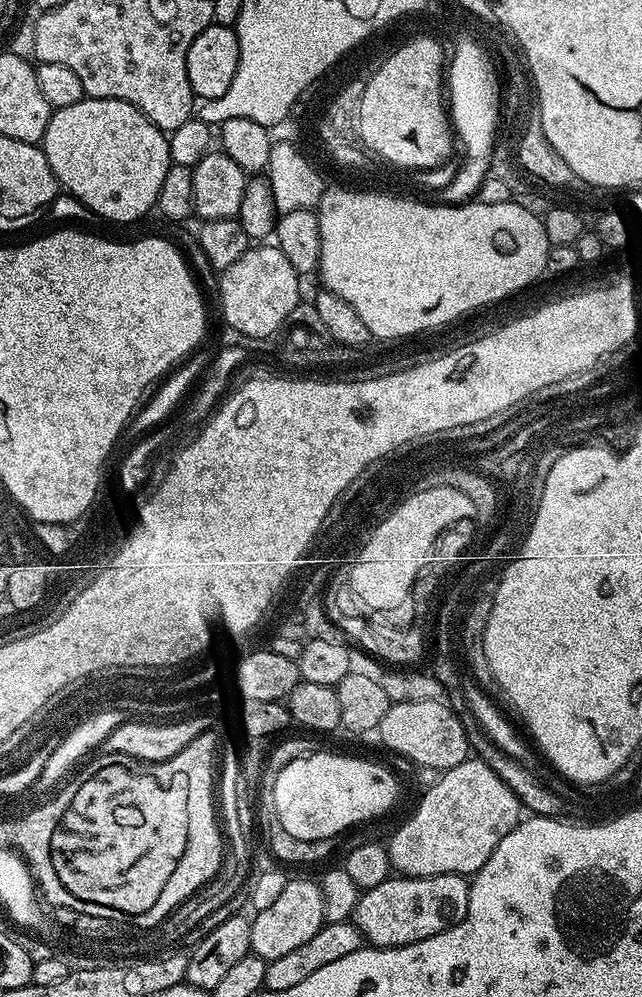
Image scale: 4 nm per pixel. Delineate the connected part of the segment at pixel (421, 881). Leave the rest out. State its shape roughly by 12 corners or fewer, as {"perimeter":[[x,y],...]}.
{"perimeter":[[393,875],[361,891],[354,922],[401,948],[468,909],[463,876]]}

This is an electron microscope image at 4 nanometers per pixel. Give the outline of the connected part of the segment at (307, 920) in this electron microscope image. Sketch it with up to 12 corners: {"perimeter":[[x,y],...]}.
{"perimeter":[[289,879],[251,917],[251,955],[282,958],[324,919],[313,880]]}

